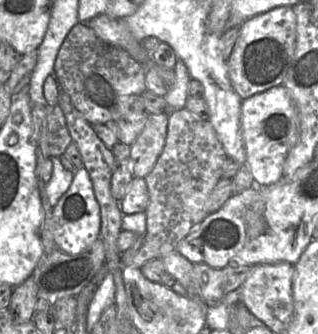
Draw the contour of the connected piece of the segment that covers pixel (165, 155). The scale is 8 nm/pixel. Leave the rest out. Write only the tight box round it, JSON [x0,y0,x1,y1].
[123,109,229,269]

